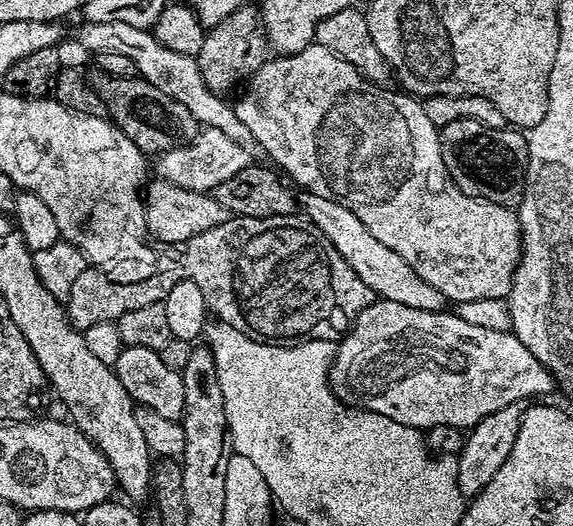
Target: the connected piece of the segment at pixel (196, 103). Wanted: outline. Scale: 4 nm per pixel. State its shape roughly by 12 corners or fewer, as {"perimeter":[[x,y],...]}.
{"perimeter":[[85,22],[90,54],[124,54],[137,75],[205,123],[211,90],[195,56],[167,50],[148,28]]}

